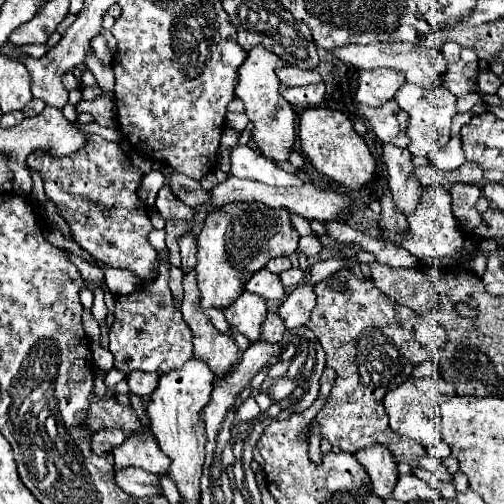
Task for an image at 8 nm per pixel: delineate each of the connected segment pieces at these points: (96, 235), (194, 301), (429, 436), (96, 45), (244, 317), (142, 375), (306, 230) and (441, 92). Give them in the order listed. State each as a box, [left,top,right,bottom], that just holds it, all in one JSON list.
[[27,135,157,281],[181,269,239,377],[385,377,456,447],[91,34,112,65],[223,291,267,343],[129,371,159,397],[291,214,315,236],[395,83,457,157]]

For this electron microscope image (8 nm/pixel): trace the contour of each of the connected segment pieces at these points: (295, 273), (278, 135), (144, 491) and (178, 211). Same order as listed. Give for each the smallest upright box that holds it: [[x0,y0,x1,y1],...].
[[281,267,303,285],[235,47,295,161],[115,467,163,497],[155,181,195,221]]

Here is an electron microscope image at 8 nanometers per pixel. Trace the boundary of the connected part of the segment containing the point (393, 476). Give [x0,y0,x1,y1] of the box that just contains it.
[355,447,397,501]

